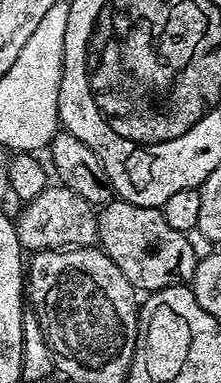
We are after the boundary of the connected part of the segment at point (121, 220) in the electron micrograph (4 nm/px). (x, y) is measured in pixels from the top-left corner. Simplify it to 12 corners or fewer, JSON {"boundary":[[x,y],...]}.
{"boundary":[[112,199],[98,244],[137,291],[190,282],[196,257],[162,208]]}

